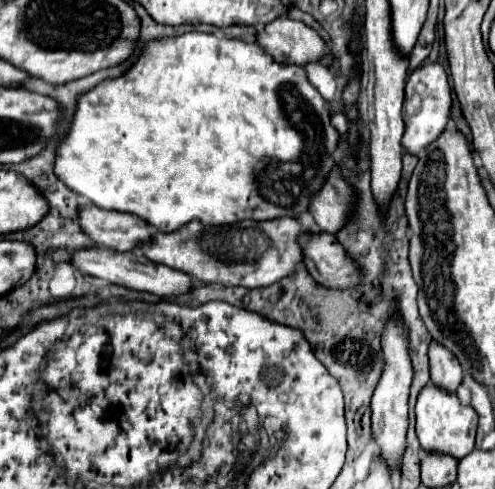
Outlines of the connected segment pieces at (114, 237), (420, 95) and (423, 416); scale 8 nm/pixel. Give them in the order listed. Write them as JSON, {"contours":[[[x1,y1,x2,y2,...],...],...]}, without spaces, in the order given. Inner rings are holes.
{"contours":[[[86,204,78,208,78,216,82,232,100,246,124,252,150,238,148,224,130,212,102,210,94,204]],[[426,64,416,68,408,82,406,82,406,102,408,100,420,100,420,106,416,112,408,112,404,110,404,138,402,138,402,148,406,154,416,156,420,150,424,150,430,142,434,142,442,130,446,128,448,120,450,120,450,106,452,106,452,96,450,96,450,84,448,84,448,74,444,72,444,68,440,64]],[[430,382,420,390,414,412,416,412,416,434,424,450,436,450,452,454,456,458,464,458,474,450,474,438,478,426,476,410,472,410,472,406,462,406,456,394,442,390,440,386]]]}

